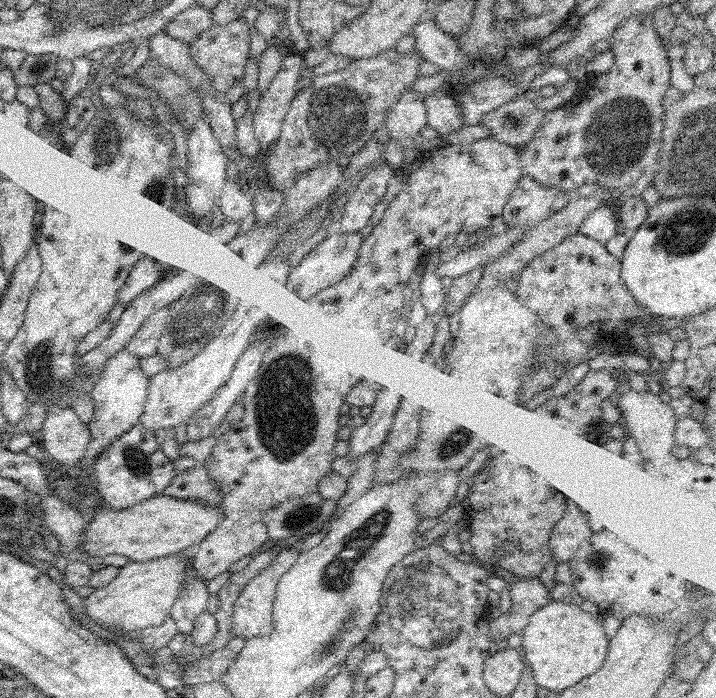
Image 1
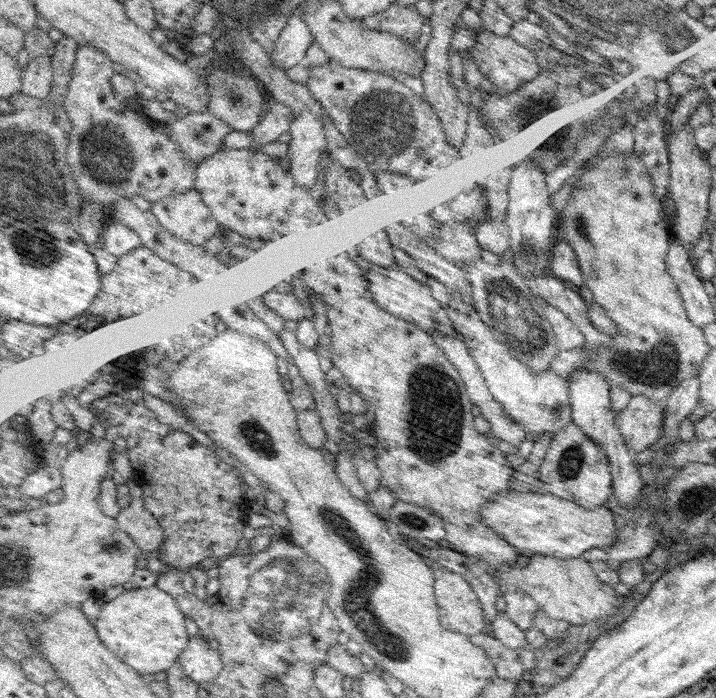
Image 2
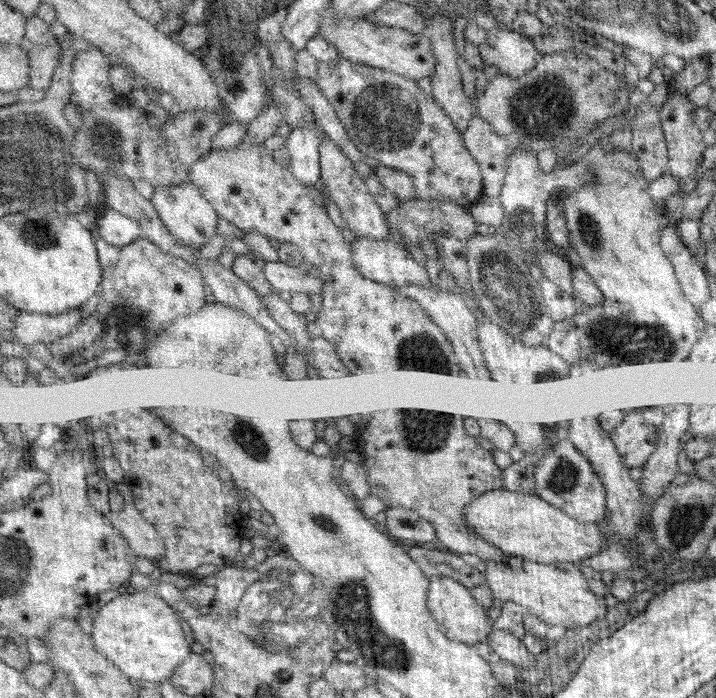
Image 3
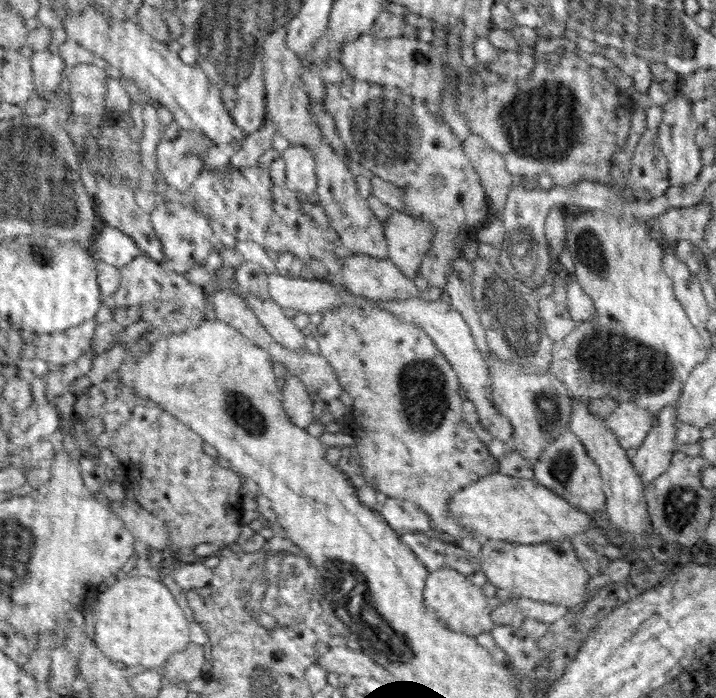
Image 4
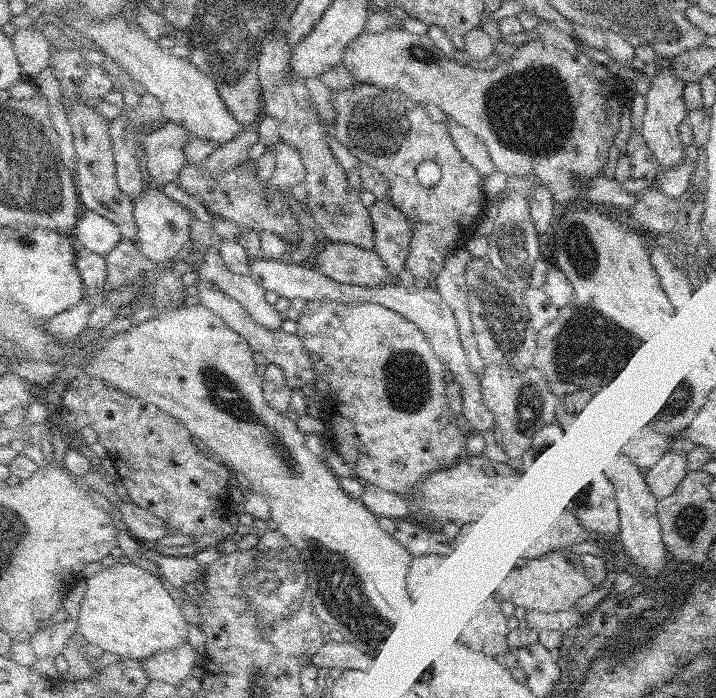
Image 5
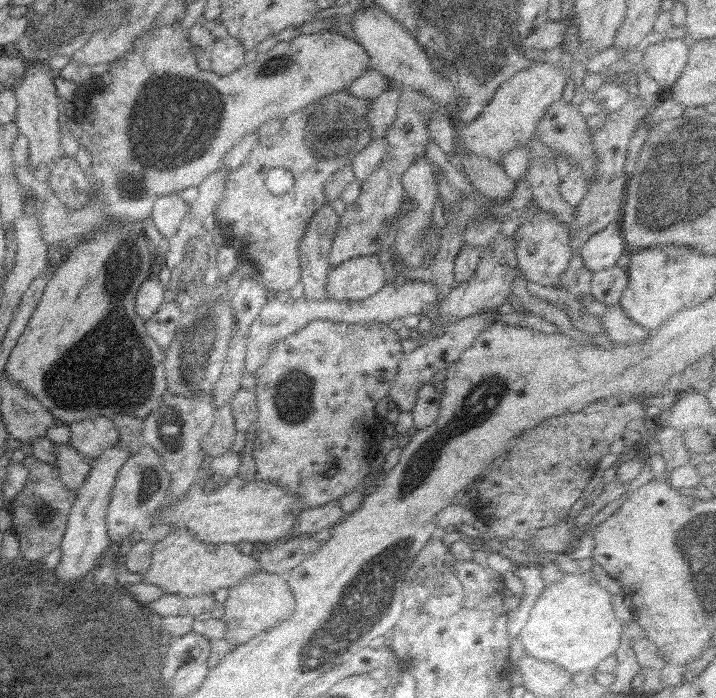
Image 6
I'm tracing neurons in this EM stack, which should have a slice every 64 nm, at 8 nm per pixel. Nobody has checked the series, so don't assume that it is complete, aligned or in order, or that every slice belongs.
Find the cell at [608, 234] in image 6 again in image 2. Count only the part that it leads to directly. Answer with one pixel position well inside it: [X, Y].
[120, 240]

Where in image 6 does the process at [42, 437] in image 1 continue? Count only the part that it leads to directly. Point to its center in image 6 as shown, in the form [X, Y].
[89, 438]

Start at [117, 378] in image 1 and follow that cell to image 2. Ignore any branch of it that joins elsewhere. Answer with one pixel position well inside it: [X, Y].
[592, 408]

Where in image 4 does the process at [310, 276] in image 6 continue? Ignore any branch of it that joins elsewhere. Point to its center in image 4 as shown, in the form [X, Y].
[411, 238]

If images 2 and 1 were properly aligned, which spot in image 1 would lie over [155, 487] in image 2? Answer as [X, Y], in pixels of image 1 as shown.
[555, 495]

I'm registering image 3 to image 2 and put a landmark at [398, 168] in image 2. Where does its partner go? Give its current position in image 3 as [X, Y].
[403, 163]

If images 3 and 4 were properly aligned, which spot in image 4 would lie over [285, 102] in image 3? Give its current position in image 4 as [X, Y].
[286, 115]

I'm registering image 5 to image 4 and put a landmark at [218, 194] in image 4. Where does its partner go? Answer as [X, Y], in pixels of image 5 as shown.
[205, 182]

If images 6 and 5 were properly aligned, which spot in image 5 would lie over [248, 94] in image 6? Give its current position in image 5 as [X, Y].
[458, 86]

